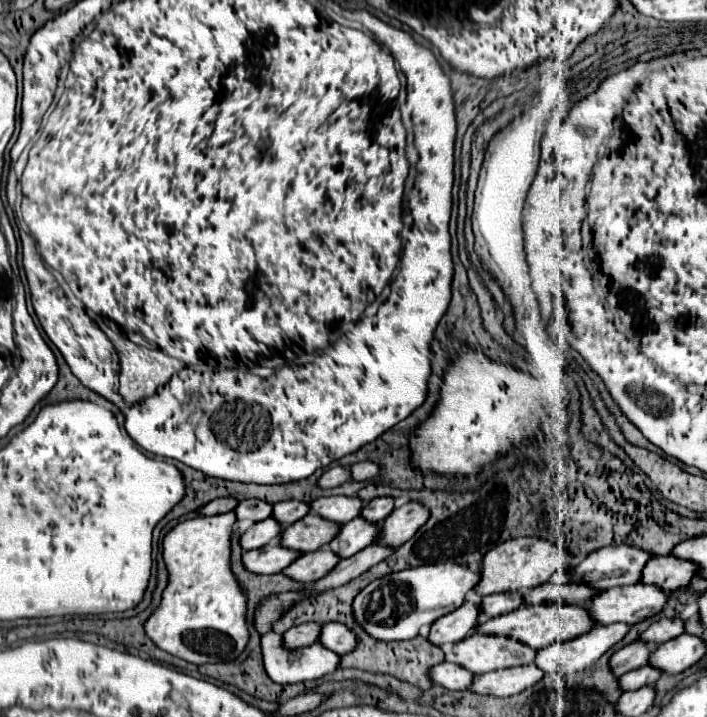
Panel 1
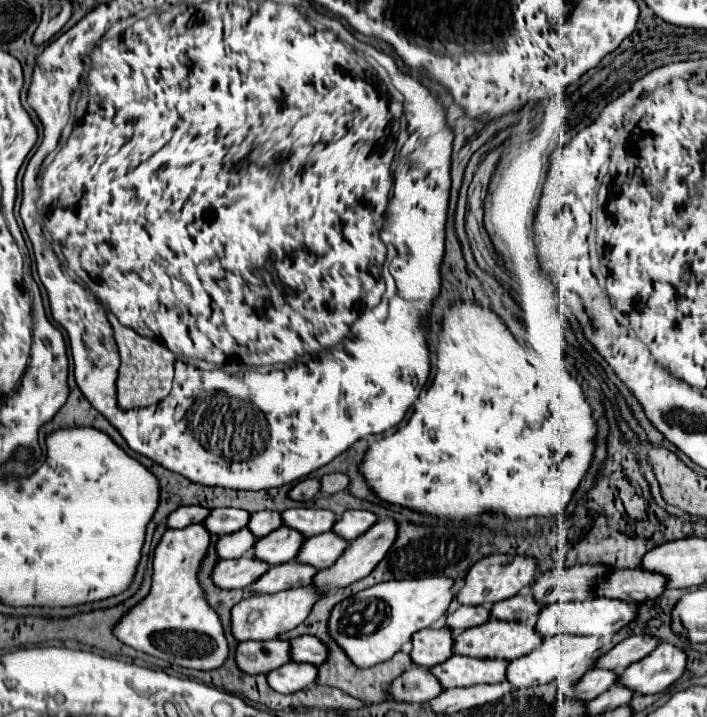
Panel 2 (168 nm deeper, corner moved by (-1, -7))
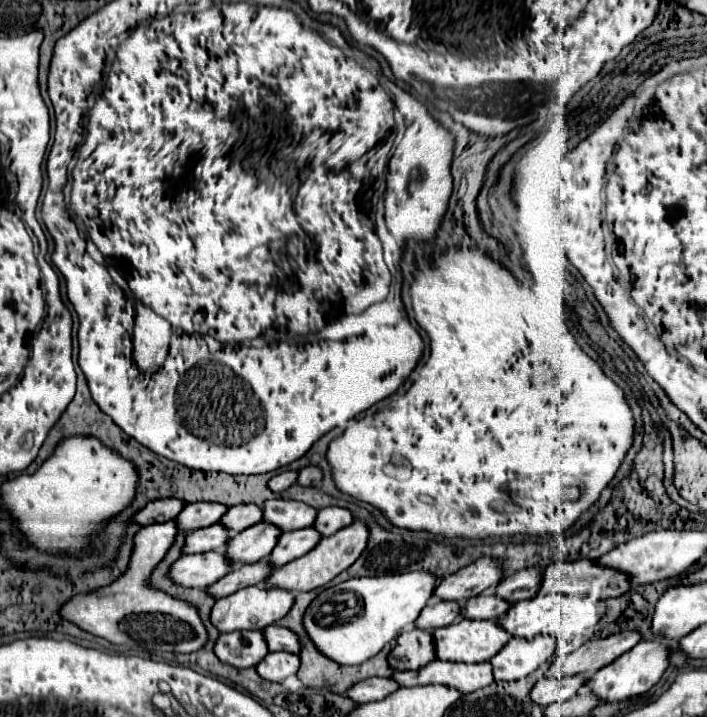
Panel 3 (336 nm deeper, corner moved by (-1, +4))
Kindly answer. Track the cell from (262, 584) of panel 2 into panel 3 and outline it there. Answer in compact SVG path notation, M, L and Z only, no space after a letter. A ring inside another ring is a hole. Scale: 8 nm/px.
M260 560L254 564L238 564L232 568L232 572L228 572L228 576L218 580L216 584L210 584L206 592L210 592L212 598L224 598L246 586L262 584L270 576L270 572L272 572L272 566L268 566L266 560Z

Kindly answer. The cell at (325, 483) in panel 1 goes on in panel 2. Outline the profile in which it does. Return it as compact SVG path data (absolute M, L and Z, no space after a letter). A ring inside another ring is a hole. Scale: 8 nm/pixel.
M304 479L296 487L292 487L290 497L296 501L310 501L312 497L316 497L316 493L320 493L320 481L318 479Z

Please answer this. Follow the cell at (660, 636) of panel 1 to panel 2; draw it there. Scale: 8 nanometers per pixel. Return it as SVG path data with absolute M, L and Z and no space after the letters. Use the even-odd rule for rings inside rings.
M632 635L618 643L614 649L610 649L606 655L602 655L594 667L604 667L604 669L614 669L614 671L624 671L628 665L644 659L650 655L652 649L660 645L658 637L652 635Z

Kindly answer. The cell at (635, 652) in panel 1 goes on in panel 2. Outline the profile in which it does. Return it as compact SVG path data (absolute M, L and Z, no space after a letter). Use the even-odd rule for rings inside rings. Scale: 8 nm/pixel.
M590 669L574 687L574 695L582 701L592 701L596 699L600 693L604 693L610 685L614 685L618 681L618 673L616 671L608 671L608 669Z

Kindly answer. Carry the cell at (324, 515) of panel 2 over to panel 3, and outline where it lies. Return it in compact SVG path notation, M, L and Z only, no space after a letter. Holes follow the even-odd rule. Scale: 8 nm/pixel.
M274 498L264 502L264 520L266 524L272 524L280 528L282 532L290 530L300 530L308 528L316 520L316 510L304 502L296 500L284 500L284 498Z

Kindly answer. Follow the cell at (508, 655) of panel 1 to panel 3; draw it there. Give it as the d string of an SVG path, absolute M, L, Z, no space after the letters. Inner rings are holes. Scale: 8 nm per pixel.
M432 660L420 670L394 672L392 680L398 680L400 686L426 686L426 684L442 684L454 688L462 694L476 692L494 682L492 666L488 662L480 664L462 664L462 662L440 662Z

